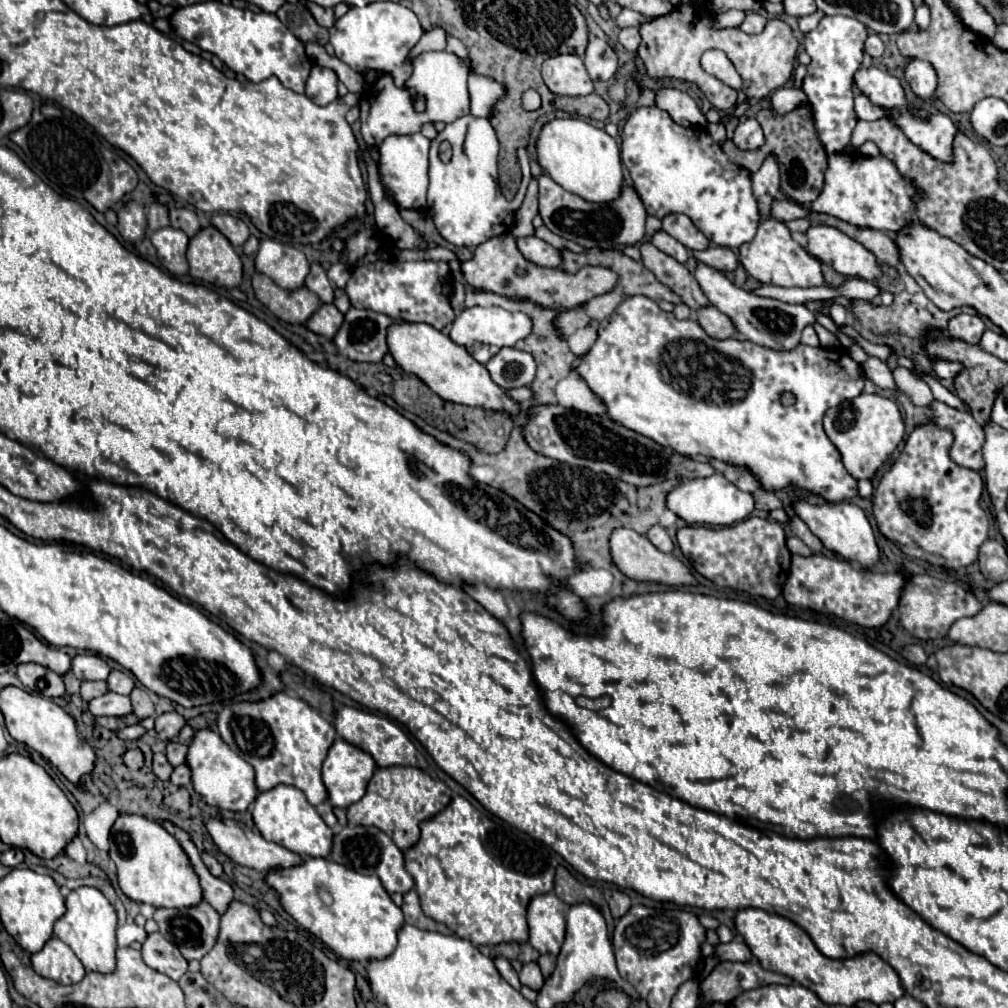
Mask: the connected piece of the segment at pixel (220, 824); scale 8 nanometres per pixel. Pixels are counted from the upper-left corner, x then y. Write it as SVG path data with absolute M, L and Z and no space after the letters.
M208 818L208 820L204 820L204 826L206 826L208 834L212 836L214 844L218 846L218 850L224 856L228 856L232 862L236 862L236 864L242 864L242 866L248 866L248 868L254 868L254 870L260 870L260 872L268 872L268 870L272 870L276 866L294 866L294 864L302 862L302 858L298 854L282 848L276 842L264 840L258 830L256 832L250 830L240 820L230 820L230 818L214 820L214 818Z

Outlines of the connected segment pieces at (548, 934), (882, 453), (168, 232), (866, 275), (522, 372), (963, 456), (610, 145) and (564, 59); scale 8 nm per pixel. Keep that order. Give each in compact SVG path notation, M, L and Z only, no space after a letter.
M548 892L532 898L528 912L530 912L530 944L540 954L558 956L566 932L564 904L556 898L554 892Z
M866 394L846 400L834 408L830 408L824 416L824 430L832 444L844 456L846 470L858 478L872 478L878 468L892 456L898 444L904 438L904 420L900 408L894 400L884 398L880 394Z
M172 226L160 228L150 236L150 240L158 252L158 260L170 274L182 276L188 272L186 250L190 238L182 230L176 230Z
M820 224L810 226L806 230L806 236L806 252L824 264L830 264L836 272L864 280L874 280L880 276L874 254L840 230Z
M502 348L486 364L486 370L490 372L492 380L504 390L528 386L536 378L534 358L528 352L514 350L514 348Z
M936 400L930 404L930 408L932 408L934 424L940 428L948 428L954 434L954 444L950 448L952 460L964 468L982 470L984 468L984 458L982 458L984 430L972 418L972 414L960 412Z
M578 118L552 120L542 128L542 134L538 138L538 160L554 182L558 182L564 190L584 198L586 202L612 202L620 196L620 190L624 186L620 148L616 140L604 130Z
M576 54L548 58L542 64L542 80L558 96L588 96L594 92L584 62Z

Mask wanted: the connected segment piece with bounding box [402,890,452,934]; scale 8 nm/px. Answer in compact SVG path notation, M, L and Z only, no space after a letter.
M410 890L408 894L404 894L402 912L404 912L406 922L412 924L412 926L416 926L416 928L422 928L422 930L434 930L434 932L440 932L440 934L452 934L444 924L434 922L432 918L424 916L424 912L422 912L422 908L420 908L420 898L418 898L416 890Z

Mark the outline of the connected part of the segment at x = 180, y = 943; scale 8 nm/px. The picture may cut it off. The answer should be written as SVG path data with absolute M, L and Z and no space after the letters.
M206 902L182 912L158 908L154 920L160 926L160 934L178 946L186 960L204 958L220 934L220 916Z

